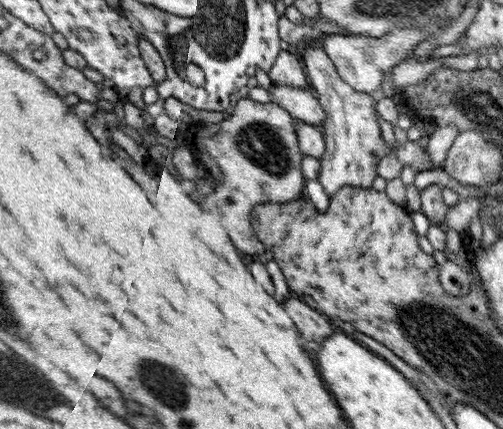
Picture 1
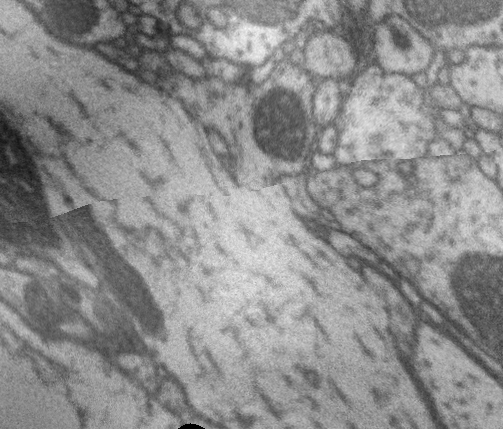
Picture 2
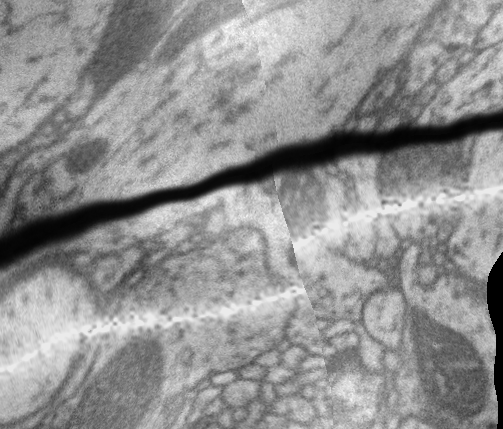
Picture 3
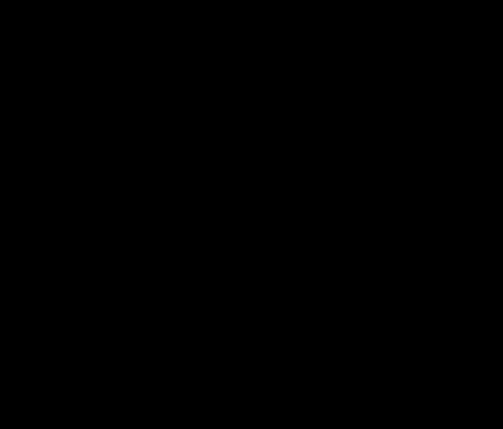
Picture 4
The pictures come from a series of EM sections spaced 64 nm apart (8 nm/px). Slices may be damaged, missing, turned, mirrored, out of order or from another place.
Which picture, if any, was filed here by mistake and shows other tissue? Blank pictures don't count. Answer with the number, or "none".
none

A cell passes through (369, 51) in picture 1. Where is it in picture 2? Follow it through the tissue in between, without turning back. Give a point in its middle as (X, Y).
(397, 45)

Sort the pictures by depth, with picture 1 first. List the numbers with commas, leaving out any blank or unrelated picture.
1, 3, 2

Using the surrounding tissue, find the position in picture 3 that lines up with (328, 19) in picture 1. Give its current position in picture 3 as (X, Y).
(419, 301)

